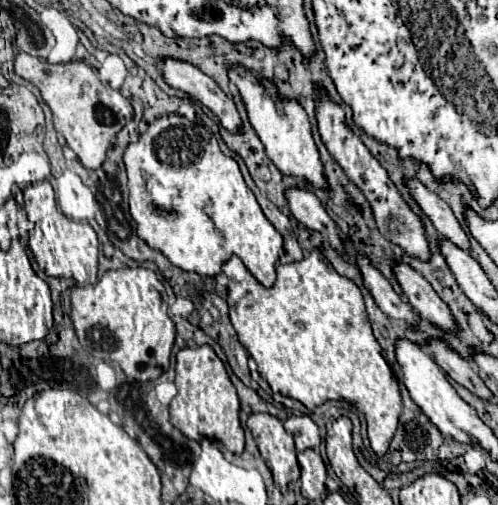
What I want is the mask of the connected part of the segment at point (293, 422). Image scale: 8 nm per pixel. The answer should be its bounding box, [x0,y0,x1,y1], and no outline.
[284,416,320,452]

